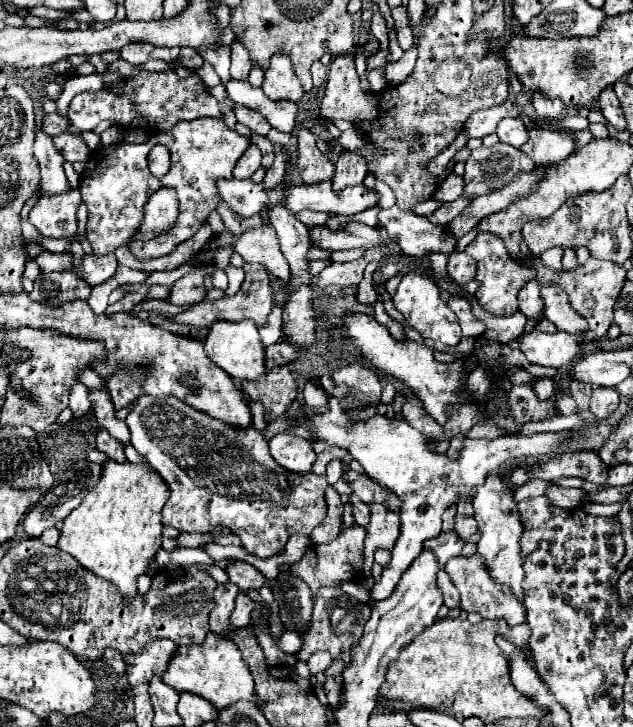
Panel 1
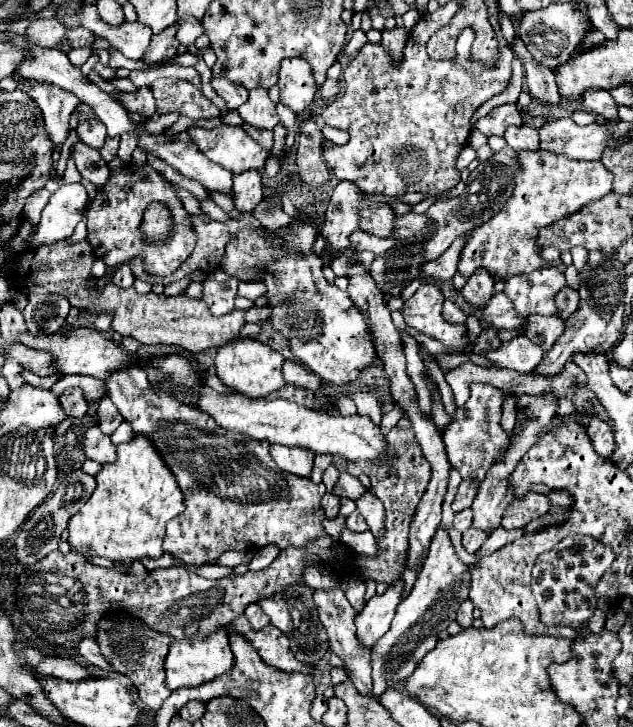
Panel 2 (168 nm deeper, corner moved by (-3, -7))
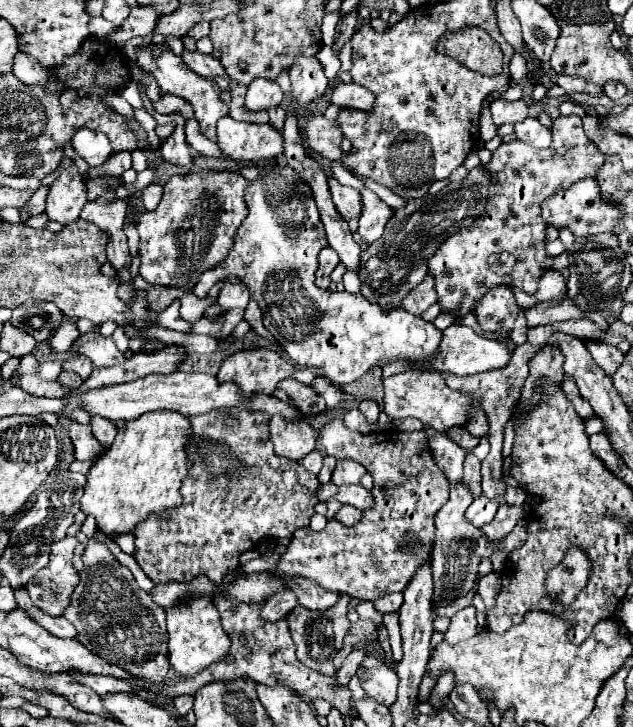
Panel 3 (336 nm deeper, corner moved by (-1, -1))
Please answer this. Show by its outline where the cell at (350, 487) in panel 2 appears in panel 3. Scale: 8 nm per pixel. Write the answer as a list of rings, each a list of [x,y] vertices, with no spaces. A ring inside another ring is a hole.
[[[338,460],[334,472],[332,472],[332,482],[336,486],[342,484],[358,484],[360,478],[366,474],[366,468],[354,460]]]

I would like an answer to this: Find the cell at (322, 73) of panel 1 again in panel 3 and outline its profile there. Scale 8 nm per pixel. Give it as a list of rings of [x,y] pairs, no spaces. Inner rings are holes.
[[[342,82],[332,90],[332,102],[340,104],[340,106],[346,106],[346,108],[370,112],[368,108],[374,106],[374,94],[370,90],[366,90],[364,86]]]

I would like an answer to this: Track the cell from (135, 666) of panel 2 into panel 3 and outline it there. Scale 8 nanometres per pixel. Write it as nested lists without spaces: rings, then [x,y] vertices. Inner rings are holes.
[[[90,540],[82,554],[84,570],[78,572],[80,582],[70,596],[70,604],[64,610],[64,618],[74,624],[76,640],[84,644],[92,654],[104,658],[110,664],[130,670],[138,678],[150,682],[162,682],[168,676],[168,634],[166,614],[148,592],[144,592],[132,572],[122,566],[110,548],[102,542]]]

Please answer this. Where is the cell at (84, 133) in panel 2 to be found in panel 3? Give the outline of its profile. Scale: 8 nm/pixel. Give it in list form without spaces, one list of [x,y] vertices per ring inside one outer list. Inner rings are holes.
[[[78,130],[72,138],[72,148],[78,152],[82,160],[88,162],[90,168],[100,168],[112,154],[112,146],[106,134],[92,130]]]

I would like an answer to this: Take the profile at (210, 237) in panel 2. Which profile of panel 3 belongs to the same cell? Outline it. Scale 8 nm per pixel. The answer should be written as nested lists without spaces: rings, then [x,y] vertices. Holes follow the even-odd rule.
[[[192,168],[172,176],[164,186],[164,196],[158,208],[154,212],[142,212],[136,224],[140,232],[140,246],[138,246],[142,260],[140,276],[148,284],[192,290],[206,270],[212,270],[218,264],[222,264],[228,256],[228,250],[234,244],[236,230],[240,228],[240,224],[248,214],[244,202],[246,182],[248,180],[242,178],[238,172],[214,170],[214,168]]]

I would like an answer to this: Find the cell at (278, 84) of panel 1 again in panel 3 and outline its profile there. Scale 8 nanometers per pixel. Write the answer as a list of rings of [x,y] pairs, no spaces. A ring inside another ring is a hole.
[[[316,56],[312,58],[296,58],[290,68],[292,80],[292,100],[294,102],[312,102],[318,96],[324,96],[328,90],[328,78],[324,76],[322,64]]]

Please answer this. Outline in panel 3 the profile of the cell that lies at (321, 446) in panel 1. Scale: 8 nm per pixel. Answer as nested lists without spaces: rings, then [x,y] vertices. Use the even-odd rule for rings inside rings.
[[[310,452],[308,456],[304,456],[302,460],[300,460],[300,466],[304,468],[304,470],[308,470],[308,472],[312,472],[312,474],[318,474],[320,472],[320,468],[322,468],[322,454],[320,452]]]

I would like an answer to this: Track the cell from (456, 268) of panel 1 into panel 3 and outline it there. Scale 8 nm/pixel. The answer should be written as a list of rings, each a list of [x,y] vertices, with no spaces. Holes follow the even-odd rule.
[[[496,286],[488,290],[486,298],[476,306],[478,324],[484,330],[498,332],[510,338],[514,344],[526,342],[526,318],[524,310],[516,304],[516,298],[508,286]]]

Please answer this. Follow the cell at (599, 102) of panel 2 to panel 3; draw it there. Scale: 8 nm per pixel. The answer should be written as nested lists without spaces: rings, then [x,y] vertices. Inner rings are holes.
[[[560,74],[560,76],[556,78],[556,84],[558,84],[560,88],[564,88],[566,92],[588,92],[588,94],[592,94],[592,96],[596,96],[596,94],[602,94],[602,92],[604,92],[600,86],[590,84],[590,82],[586,82],[584,78],[566,76],[566,74]]]

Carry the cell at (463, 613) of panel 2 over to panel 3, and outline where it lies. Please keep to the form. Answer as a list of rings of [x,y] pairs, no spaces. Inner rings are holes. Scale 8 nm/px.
[[[468,606],[468,608],[460,610],[450,620],[448,630],[444,632],[444,640],[448,644],[456,644],[456,642],[462,642],[462,640],[472,638],[476,632],[478,632],[478,626],[476,626],[476,610],[474,610],[474,606]]]

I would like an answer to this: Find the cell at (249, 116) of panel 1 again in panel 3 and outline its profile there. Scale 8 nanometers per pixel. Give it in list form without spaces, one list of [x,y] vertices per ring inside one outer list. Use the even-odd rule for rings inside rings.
[[[258,78],[248,86],[248,94],[246,94],[246,106],[254,112],[258,110],[268,110],[274,106],[280,106],[284,100],[284,92],[282,88],[274,82],[274,80],[266,80],[266,78]]]

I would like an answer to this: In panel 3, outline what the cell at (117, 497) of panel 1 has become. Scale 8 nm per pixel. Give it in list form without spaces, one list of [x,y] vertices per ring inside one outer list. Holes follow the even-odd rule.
[[[154,412],[118,428],[112,448],[96,458],[86,474],[84,494],[80,498],[82,512],[94,516],[98,528],[108,534],[132,532],[152,512],[164,514],[168,508],[180,506],[180,484],[188,474],[192,460],[186,454],[186,442],[192,434],[190,420],[174,412]]]

